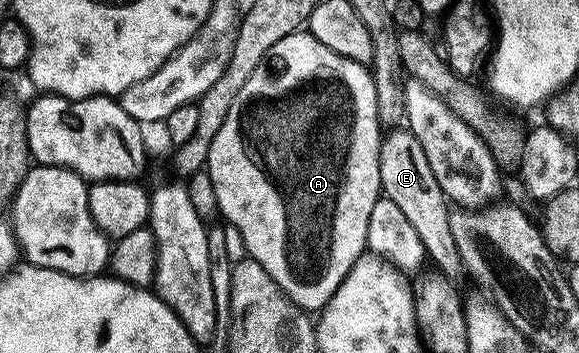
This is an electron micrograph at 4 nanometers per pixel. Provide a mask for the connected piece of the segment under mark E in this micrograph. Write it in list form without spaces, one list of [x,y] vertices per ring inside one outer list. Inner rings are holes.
[[[398,128],[383,137],[380,178],[383,197],[392,200],[396,208],[407,217],[412,228],[415,228],[425,246],[427,259],[430,260],[433,256],[452,256],[455,231],[450,230],[447,199],[436,184],[420,142],[409,129]]]

